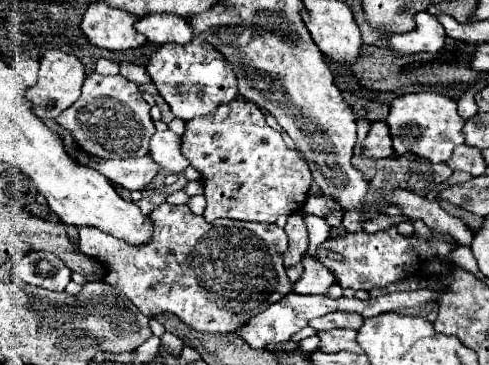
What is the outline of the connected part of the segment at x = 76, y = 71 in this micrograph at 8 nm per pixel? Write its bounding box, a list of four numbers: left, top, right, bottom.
[27,49,85,119]

